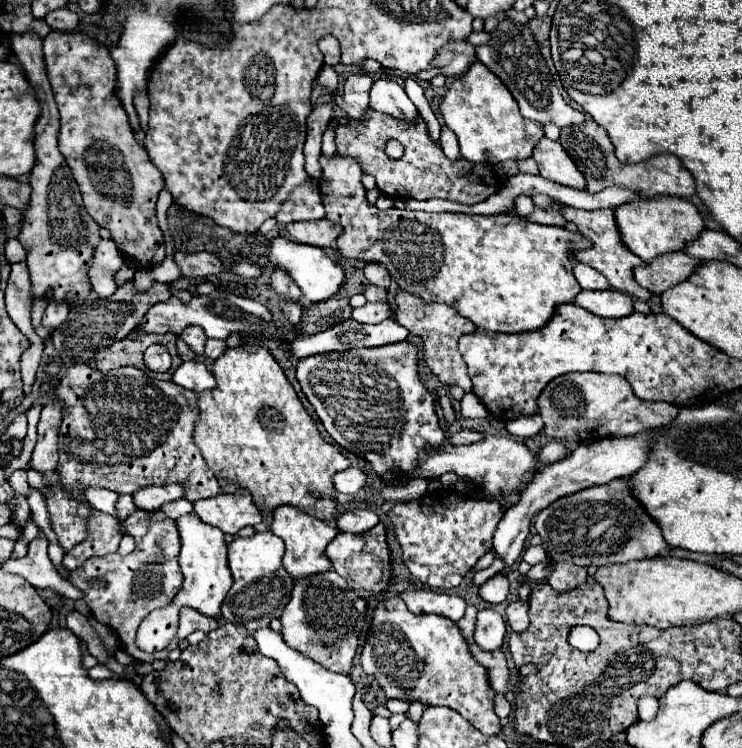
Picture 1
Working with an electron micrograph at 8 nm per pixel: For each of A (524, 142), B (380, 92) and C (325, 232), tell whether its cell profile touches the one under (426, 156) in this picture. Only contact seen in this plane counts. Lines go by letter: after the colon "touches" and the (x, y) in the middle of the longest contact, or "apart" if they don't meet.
A: touches (477, 162)
B: touches (392, 115)
C: apart

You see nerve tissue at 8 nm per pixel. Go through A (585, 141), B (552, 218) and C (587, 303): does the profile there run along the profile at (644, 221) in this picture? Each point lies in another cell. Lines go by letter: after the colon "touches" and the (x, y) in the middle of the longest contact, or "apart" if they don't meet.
A: touches (665, 194)
B: apart
C: apart

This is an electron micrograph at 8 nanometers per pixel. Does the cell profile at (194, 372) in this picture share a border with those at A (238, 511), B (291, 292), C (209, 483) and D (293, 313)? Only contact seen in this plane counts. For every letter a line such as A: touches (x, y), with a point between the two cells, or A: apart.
A: apart
B: apart
C: touches (184, 387)
D: apart

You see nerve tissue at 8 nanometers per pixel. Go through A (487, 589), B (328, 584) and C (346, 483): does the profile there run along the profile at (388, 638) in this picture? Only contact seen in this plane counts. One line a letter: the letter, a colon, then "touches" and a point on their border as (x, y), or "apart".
A: apart
B: touches (369, 629)
C: apart

